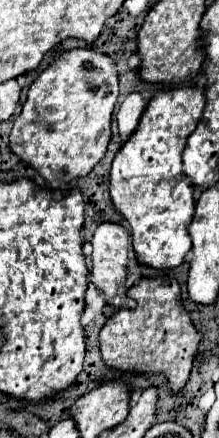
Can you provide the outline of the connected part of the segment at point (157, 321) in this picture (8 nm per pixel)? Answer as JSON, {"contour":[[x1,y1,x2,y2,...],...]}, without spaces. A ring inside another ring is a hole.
{"contour":[[144,278,130,288,136,300,134,310,120,308,100,330,100,352,104,364,122,372,134,374,164,374,172,394,178,394,190,376,198,348,198,332,194,330,188,312,180,300,180,286,174,278]]}

